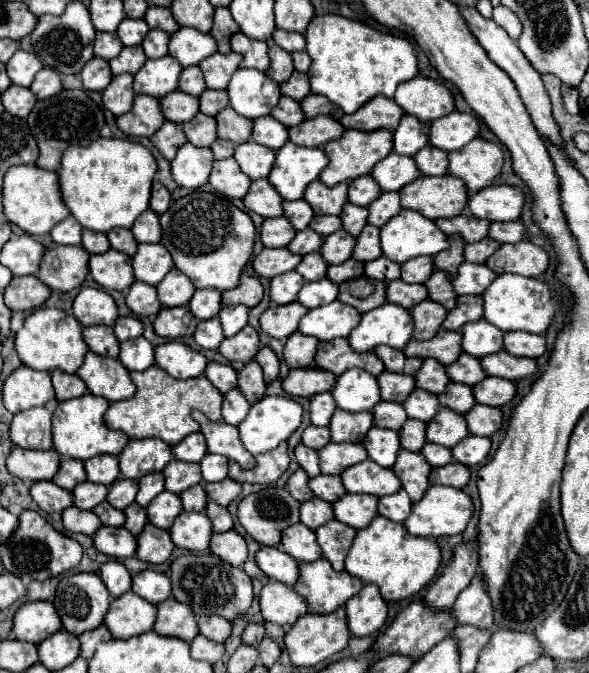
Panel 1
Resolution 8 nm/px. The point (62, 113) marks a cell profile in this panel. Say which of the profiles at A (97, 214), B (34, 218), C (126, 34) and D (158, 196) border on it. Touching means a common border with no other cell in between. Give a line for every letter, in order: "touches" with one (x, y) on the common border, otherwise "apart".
A: touches (73, 145)
B: touches (44, 169)
C: apart
D: apart

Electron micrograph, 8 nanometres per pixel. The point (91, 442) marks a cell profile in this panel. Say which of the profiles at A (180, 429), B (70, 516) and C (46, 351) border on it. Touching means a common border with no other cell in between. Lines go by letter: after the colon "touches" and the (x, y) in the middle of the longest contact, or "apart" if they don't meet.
A: touches (111, 427)
B: apart
C: apart

